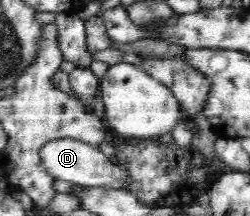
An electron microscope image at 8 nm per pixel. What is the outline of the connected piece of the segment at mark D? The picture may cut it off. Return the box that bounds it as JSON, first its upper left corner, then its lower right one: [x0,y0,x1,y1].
[39,137,127,190]

